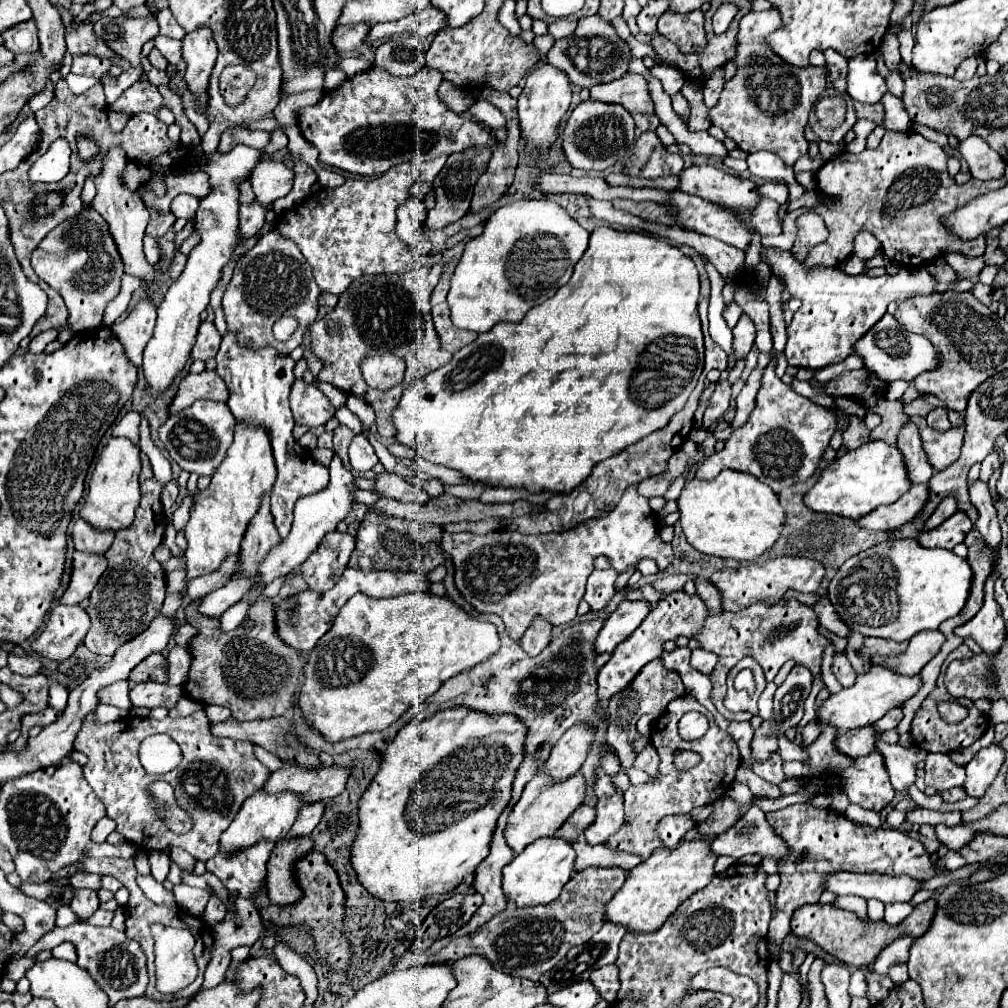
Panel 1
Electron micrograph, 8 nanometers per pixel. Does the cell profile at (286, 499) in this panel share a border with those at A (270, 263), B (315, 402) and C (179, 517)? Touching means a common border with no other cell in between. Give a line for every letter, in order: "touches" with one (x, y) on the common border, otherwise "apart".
A: touches (271, 347)
B: touches (289, 404)
C: apart

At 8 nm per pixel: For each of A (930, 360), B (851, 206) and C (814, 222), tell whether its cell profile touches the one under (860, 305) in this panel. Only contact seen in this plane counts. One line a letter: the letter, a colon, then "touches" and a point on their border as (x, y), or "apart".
A: touches (866, 331)
B: touches (817, 265)
C: touches (796, 255)

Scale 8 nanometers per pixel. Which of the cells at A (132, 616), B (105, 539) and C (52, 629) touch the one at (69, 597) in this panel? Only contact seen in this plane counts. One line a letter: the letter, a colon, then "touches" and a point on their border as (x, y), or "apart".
A: touches (100, 575)
B: touches (89, 552)
C: touches (68, 604)

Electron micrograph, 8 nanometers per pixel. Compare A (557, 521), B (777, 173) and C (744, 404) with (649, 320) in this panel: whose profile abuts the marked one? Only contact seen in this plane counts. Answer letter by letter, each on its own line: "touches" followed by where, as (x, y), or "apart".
A: touches (671, 416)
B: apart
C: apart

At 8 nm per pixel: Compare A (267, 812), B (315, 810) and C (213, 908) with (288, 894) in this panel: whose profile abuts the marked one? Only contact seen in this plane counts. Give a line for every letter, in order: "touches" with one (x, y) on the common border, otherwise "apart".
A: touches (281, 837)
B: touches (298, 836)
C: apart

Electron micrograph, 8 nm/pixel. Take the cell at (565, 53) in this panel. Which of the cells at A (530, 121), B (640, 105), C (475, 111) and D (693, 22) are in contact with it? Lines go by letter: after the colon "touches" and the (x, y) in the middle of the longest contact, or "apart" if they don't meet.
A: touches (562, 70)
B: touches (609, 81)
C: apart
D: apart

